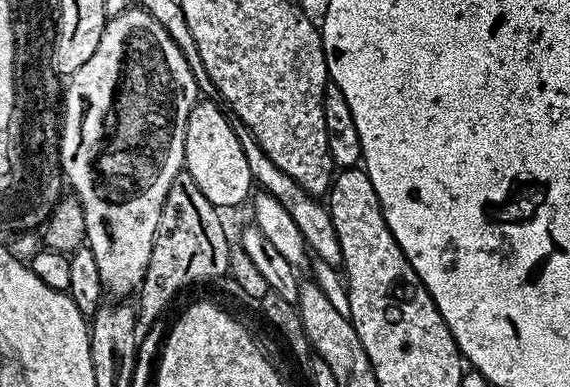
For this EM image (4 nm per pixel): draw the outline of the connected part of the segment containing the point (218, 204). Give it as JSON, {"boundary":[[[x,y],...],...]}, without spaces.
{"boundary":[[[199,101],[194,104],[186,126],[184,169],[190,174],[192,181],[200,185],[200,193],[208,197],[213,207],[219,209],[238,207],[246,198],[246,202],[251,198],[252,178],[244,149],[233,131],[227,112],[217,102],[215,103],[214,101]]]}

